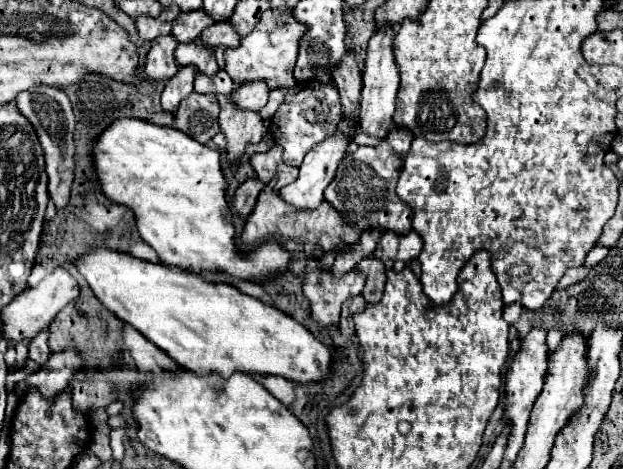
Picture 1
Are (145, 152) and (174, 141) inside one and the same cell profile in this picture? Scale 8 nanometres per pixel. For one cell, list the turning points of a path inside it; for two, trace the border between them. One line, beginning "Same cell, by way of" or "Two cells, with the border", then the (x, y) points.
Same cell, by way of (171, 147)

